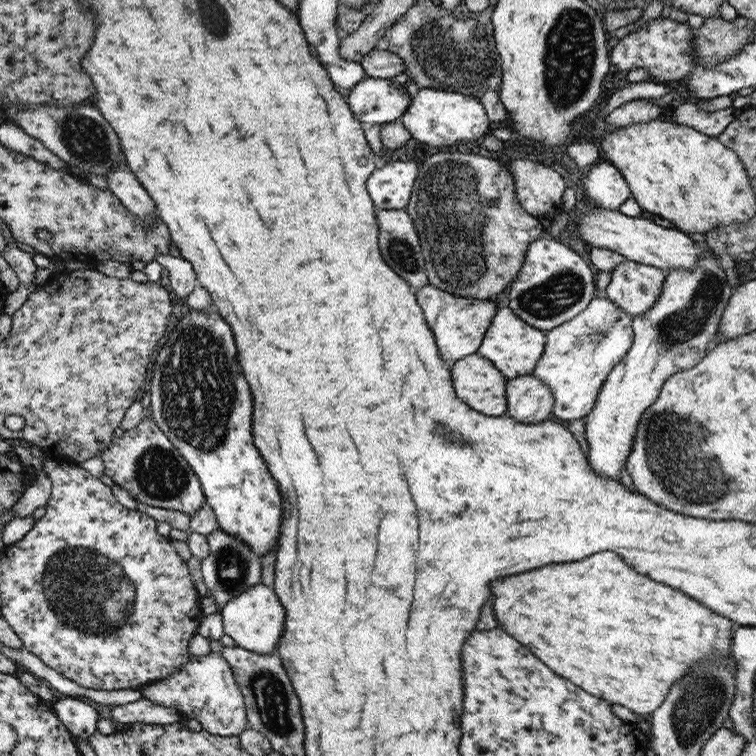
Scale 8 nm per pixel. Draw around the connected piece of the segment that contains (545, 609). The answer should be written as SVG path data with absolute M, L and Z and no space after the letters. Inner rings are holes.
M611 551L596 552L594 556L588 556L583 560L578 560L570 564L546 564L542 568L530 570L530 572L522 572L520 574L513 574L513 576L506 576L502 580L494 580L490 584L492 598L492 612L496 614L499 626L504 629L507 634L513 636L524 644L523 646L534 654L544 665L552 669L558 676L563 676L566 680L570 680L592 694L592 696L599 696L609 703L620 704L626 706L637 714L651 714L652 711L660 707L664 702L664 696L668 694L668 688L680 680L680 676L684 672L688 672L690 666L698 664L700 660L708 658L712 654L712 650L716 648L724 648L724 652L729 652L730 642L732 640L731 628L732 621L724 616L720 616L711 608L704 606L700 601L692 599L690 596L684 594L676 588L670 588L666 584L654 582L648 576L643 576L640 572L636 572L632 566L624 563L619 555Z

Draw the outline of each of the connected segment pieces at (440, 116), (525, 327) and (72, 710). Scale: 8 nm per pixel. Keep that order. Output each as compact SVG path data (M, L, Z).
M434 87L420 88L401 120L410 131L411 138L432 146L448 146L460 142L478 143L486 136L491 123L477 97Z
M510 307L500 308L485 332L478 354L487 358L509 379L530 375L544 352L546 332L521 320Z
M77 697L56 699L54 702L56 715L67 725L80 740L89 740L91 734L97 730L98 718L101 718L96 708Z

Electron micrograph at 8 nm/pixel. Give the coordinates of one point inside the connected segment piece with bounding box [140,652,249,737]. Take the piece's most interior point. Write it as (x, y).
(205, 689)

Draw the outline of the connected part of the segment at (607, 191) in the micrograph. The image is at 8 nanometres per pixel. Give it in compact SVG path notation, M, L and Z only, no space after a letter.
M601 160L592 166L592 169L583 176L588 200L600 208L617 209L631 196L626 180L615 166L606 160Z

